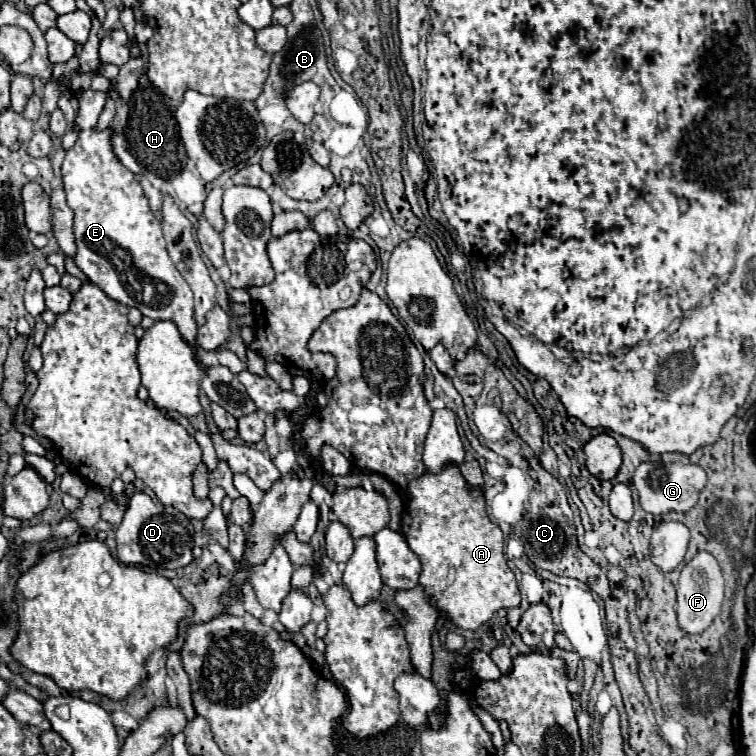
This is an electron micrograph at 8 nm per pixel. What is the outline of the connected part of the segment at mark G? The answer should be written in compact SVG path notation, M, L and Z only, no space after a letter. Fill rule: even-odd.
M649 460L641 462L633 474L633 486L639 492L639 502L645 512L651 512L655 516L667 514L667 512L687 512L691 506L697 504L701 490L707 484L707 474L701 466L695 464L663 464L661 460Z

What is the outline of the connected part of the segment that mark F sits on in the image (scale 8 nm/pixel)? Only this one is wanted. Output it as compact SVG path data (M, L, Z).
M699 552L689 564L683 566L677 582L677 620L679 628L691 636L705 632L711 622L721 614L721 596L723 596L723 574L717 560L709 552Z

